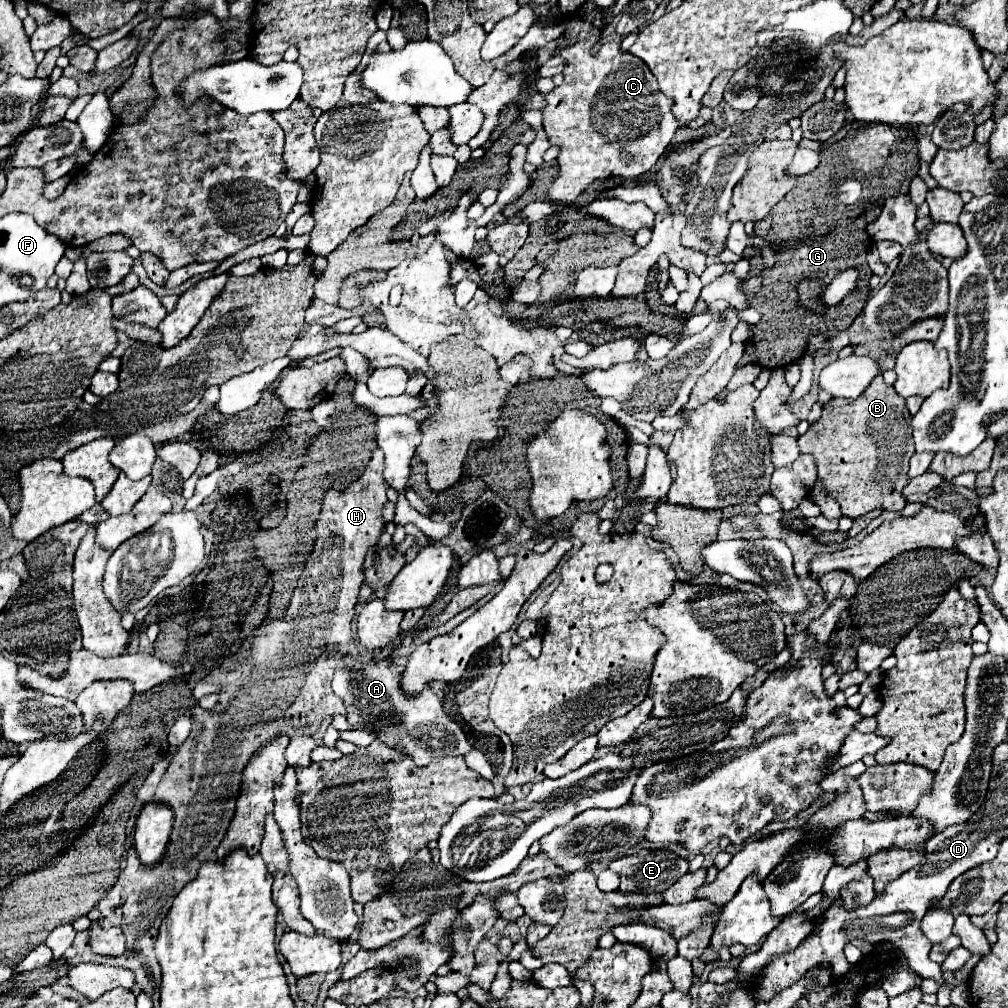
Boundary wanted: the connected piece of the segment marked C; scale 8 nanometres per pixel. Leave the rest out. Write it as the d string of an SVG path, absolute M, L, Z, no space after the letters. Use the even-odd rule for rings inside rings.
M580 40L578 44L564 48L560 54L566 60L564 82L544 95L546 100L544 130L546 130L550 144L560 146L560 150L562 150L558 156L560 176L552 184L548 198L554 202L560 202L560 204L572 204L576 200L576 196L594 180L604 180L610 176L636 178L636 176L652 170L652 166L660 160L660 156L670 146L674 132L678 128L678 120L670 112L672 100L660 92L656 78L648 70L648 66L628 52L620 54L618 42L602 44L600 50L596 54L592 54L588 50L588 40ZM614 122L620 124L622 130L614 130L612 134L608 134L610 132L608 126Z

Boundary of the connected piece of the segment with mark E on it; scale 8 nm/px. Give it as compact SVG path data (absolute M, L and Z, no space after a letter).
M638 850L632 856L622 856L618 860L610 862L610 870L620 876L620 888L622 892L644 892L644 894L660 894L666 888L670 888L680 876L688 872L688 860L682 856L676 856L670 850Z

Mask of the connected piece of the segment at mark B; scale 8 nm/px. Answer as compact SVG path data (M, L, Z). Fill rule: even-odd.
M876 376L870 386L856 398L832 398L824 404L822 418L798 436L800 452L816 458L818 478L828 490L844 516L858 518L876 508L900 512L906 504L902 488L908 482L906 468L914 454L912 416L902 396L888 386L882 376Z

